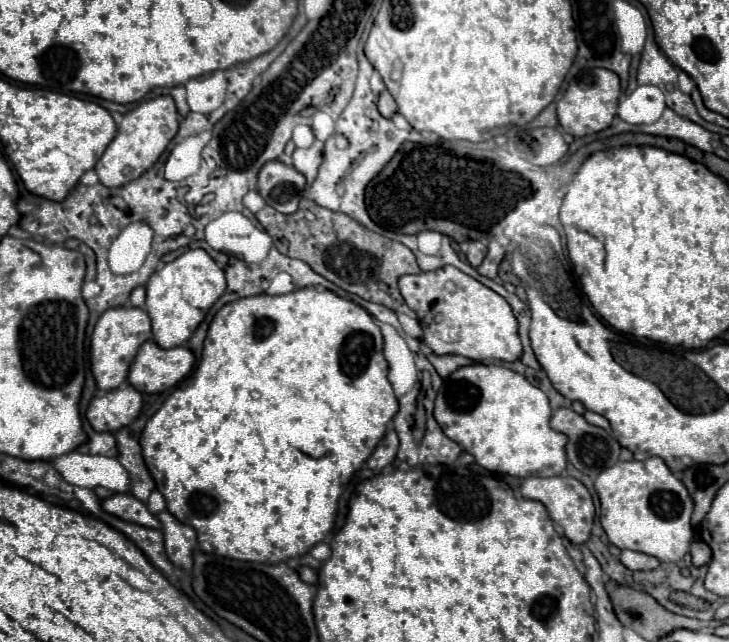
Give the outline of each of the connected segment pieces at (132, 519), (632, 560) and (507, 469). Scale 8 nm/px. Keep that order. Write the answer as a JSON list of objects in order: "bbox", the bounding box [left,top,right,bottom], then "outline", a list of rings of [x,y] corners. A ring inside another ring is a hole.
[{"bbox":[101,493,161,529],"outline":[[[115,493],[109,499],[101,501],[103,511],[129,521],[129,523],[137,523],[143,527],[151,527],[151,529],[161,529],[161,523],[155,515],[149,513],[147,505],[143,501],[139,501],[137,497],[133,497],[131,493]]]},{"bbox":[621,551,659,571],"outline":[[[621,551],[621,563],[633,571],[649,571],[659,567],[659,561],[655,557],[649,557],[637,551]]]},{"bbox":[435,365,567,477],"outline":[[[467,365],[459,367],[453,371],[445,381],[443,387],[437,393],[435,399],[435,421],[451,437],[455,443],[461,445],[467,453],[475,457],[475,461],[485,467],[487,471],[493,473],[505,473],[513,477],[529,477],[529,475],[539,475],[539,477],[553,477],[561,475],[567,465],[565,457],[565,443],[567,437],[563,433],[557,433],[549,427],[549,417],[551,417],[551,407],[547,395],[531,385],[523,375],[499,367],[499,365]]]}]

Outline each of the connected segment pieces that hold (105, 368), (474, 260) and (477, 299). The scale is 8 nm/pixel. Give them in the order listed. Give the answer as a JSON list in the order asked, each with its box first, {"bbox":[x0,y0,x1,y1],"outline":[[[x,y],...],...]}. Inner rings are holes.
[{"bbox":[91,307,151,391],"outline":[[[139,307],[107,309],[99,317],[91,337],[91,371],[97,387],[101,391],[111,391],[121,387],[127,379],[127,371],[133,357],[137,355],[137,349],[149,339],[151,339],[151,321],[143,309]]]},{"bbox":[467,241,487,267],"outline":[[[471,241],[469,243],[469,249],[467,249],[467,261],[473,265],[473,267],[479,267],[483,263],[487,255],[487,245],[481,243],[481,241]]]},{"bbox":[399,265,523,361],"outline":[[[445,265],[427,273],[403,275],[399,279],[399,291],[405,303],[419,317],[419,325],[423,329],[421,341],[435,355],[463,355],[473,361],[519,359],[523,349],[517,335],[517,319],[509,303],[477,279],[461,273],[457,267]],[[447,283],[453,283],[455,289],[449,291]]]}]

